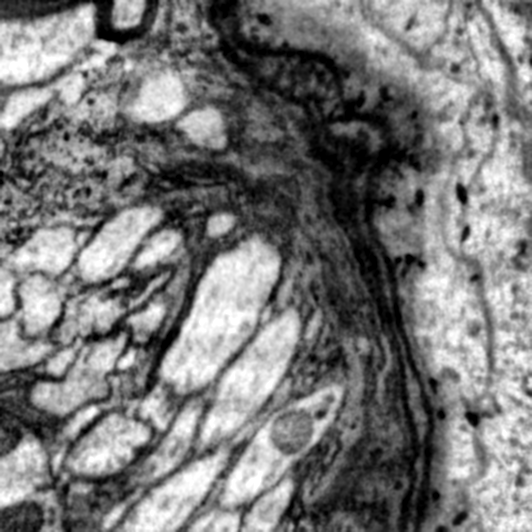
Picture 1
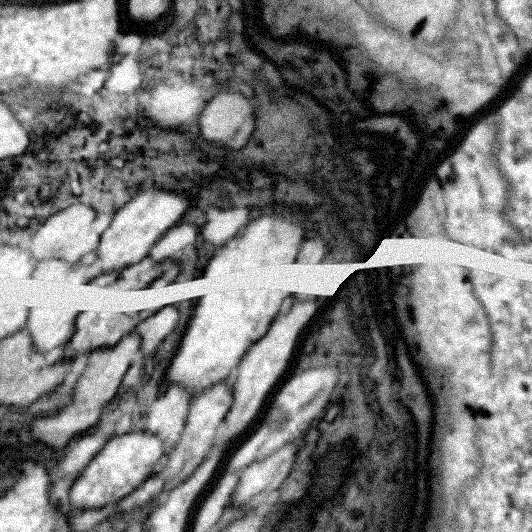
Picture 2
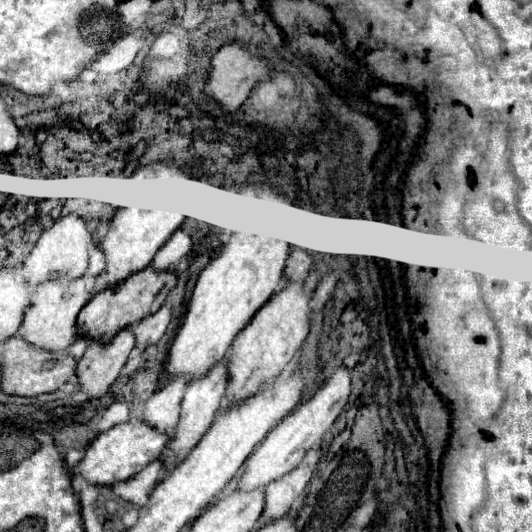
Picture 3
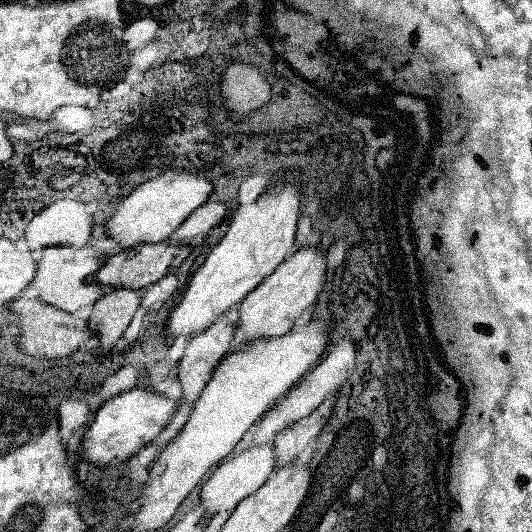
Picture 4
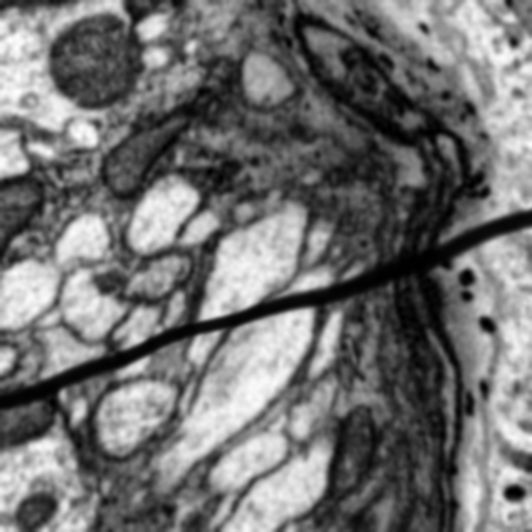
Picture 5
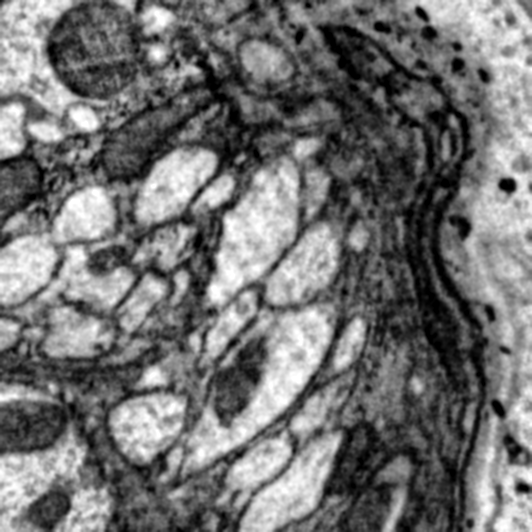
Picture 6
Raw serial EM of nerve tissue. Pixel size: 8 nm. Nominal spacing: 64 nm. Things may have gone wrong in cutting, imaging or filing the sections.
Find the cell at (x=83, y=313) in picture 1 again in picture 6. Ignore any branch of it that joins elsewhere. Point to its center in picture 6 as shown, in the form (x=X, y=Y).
(x=165, y=250)

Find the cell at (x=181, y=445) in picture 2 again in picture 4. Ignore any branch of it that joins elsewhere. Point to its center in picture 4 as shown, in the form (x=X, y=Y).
(x=203, y=353)

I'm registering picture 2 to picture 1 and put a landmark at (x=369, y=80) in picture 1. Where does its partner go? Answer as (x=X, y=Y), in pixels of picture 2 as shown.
(x=373, y=84)

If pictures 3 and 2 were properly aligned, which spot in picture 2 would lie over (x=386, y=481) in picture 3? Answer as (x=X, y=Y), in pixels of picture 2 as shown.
(x=382, y=458)

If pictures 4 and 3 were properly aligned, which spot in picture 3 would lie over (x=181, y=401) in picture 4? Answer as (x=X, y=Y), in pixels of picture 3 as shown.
(x=184, y=431)

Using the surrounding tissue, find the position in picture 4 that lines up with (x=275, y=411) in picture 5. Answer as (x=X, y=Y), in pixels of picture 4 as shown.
(x=275, y=418)

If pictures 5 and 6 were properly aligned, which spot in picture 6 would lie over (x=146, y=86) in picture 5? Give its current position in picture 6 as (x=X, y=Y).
(x=144, y=77)

